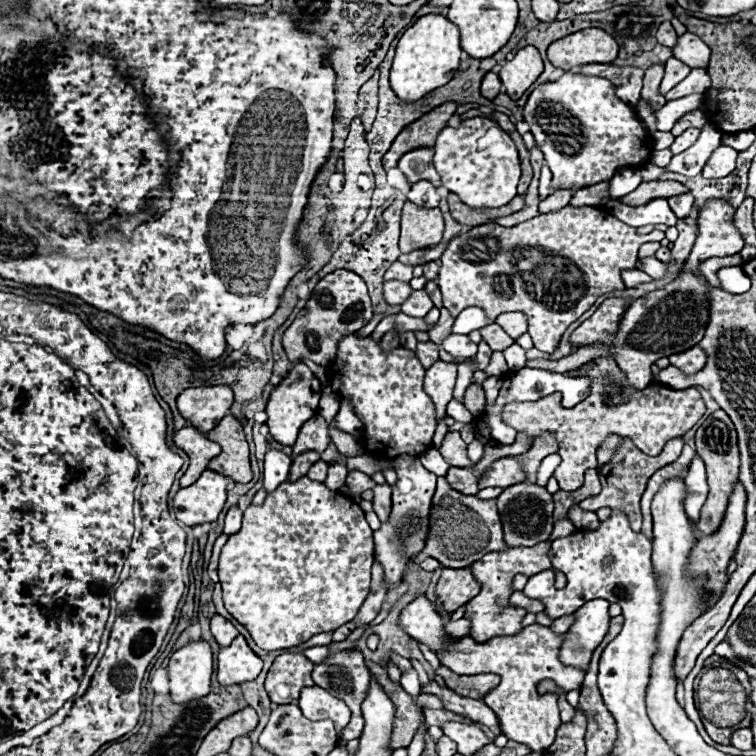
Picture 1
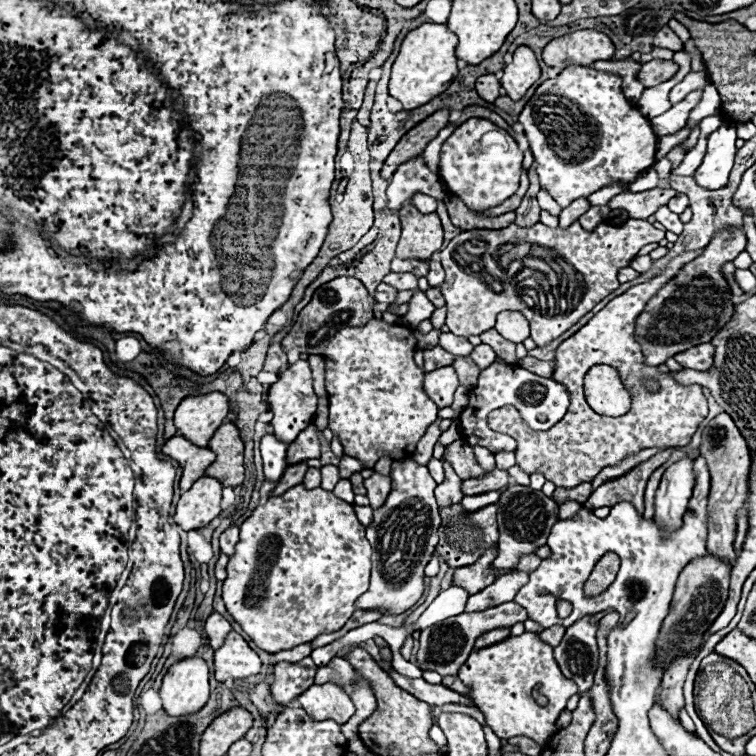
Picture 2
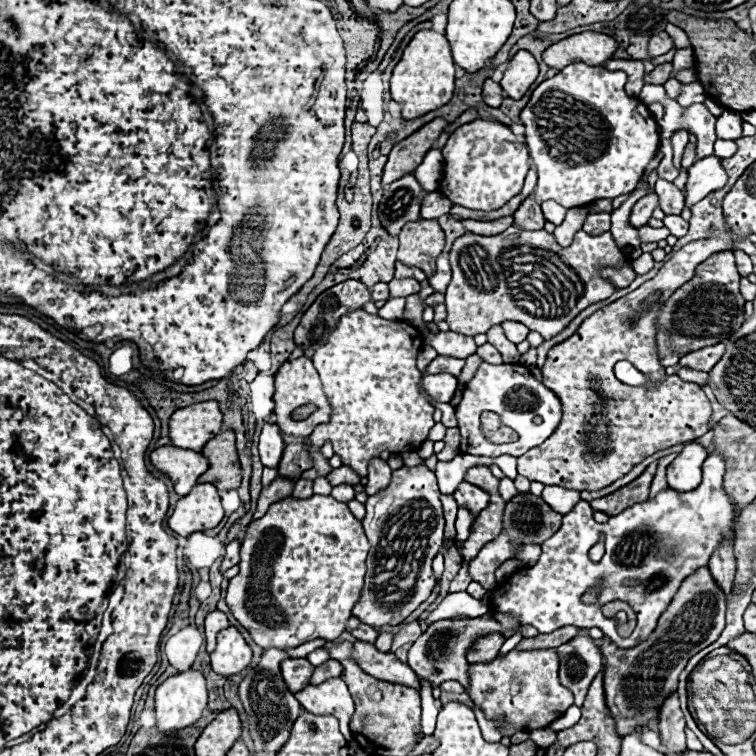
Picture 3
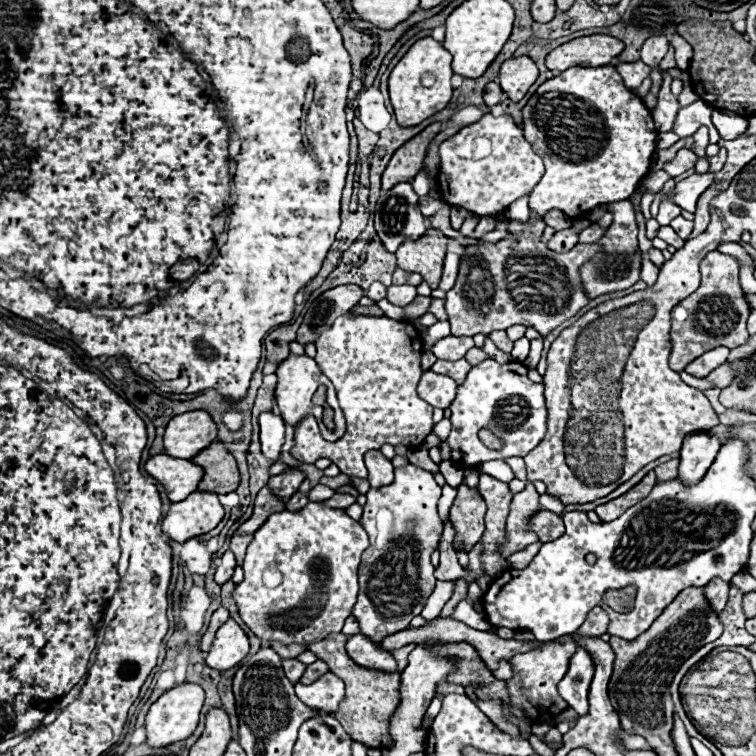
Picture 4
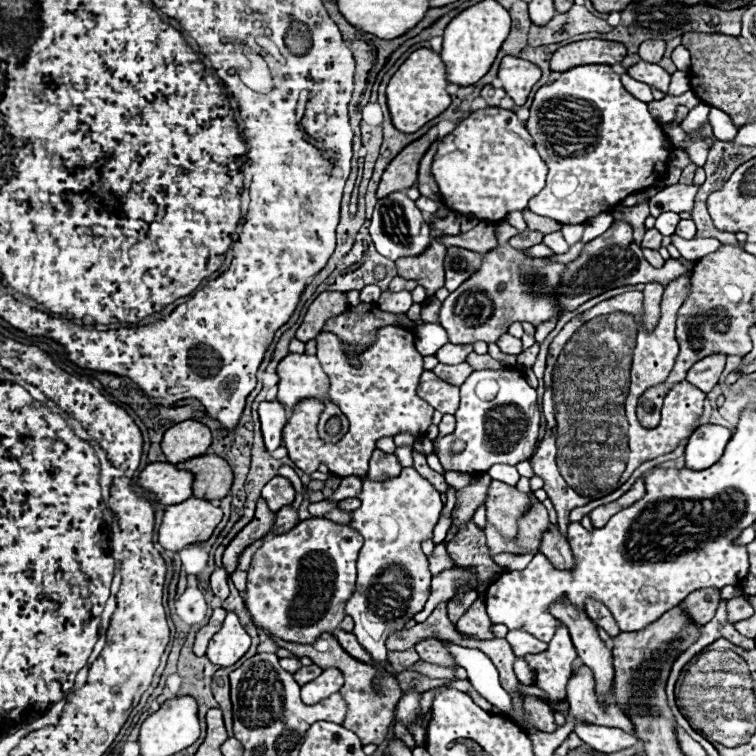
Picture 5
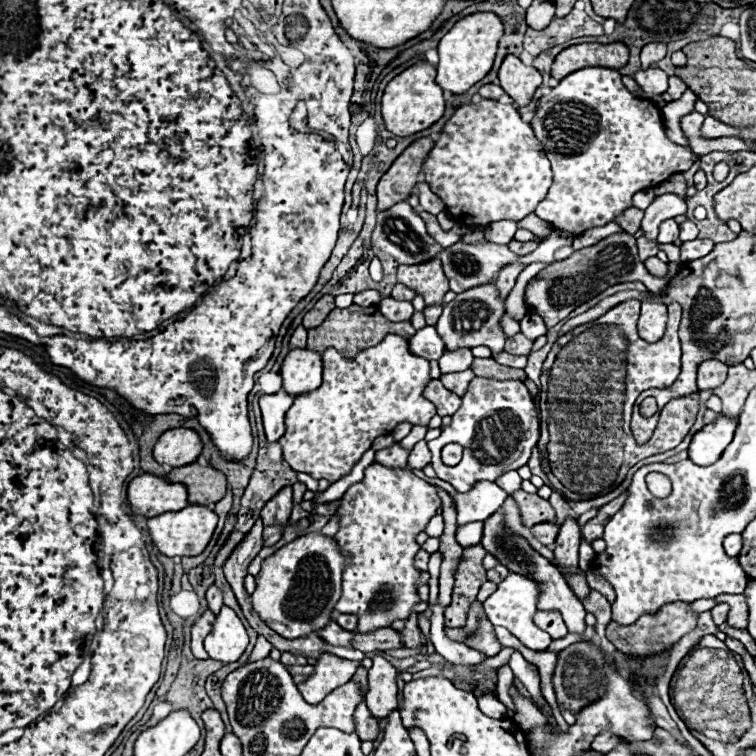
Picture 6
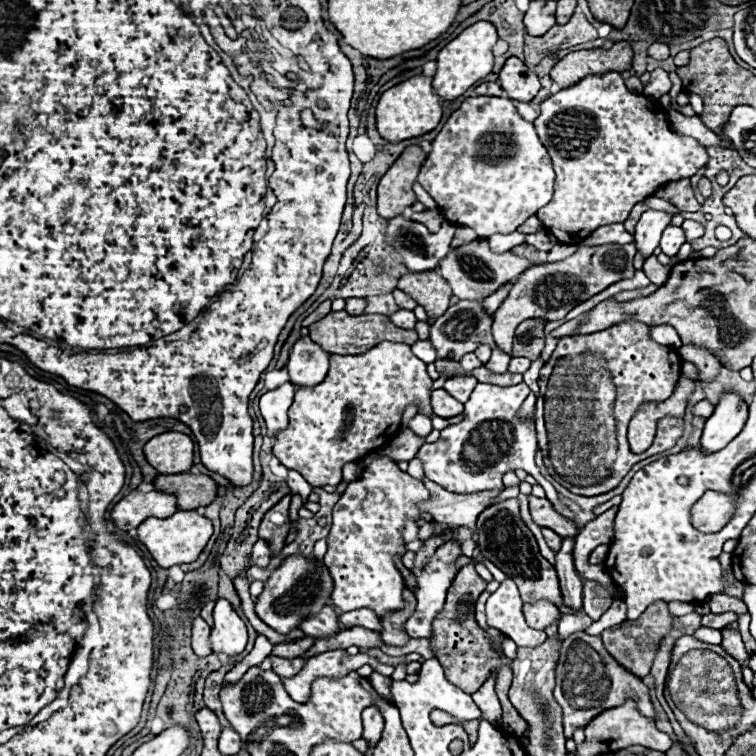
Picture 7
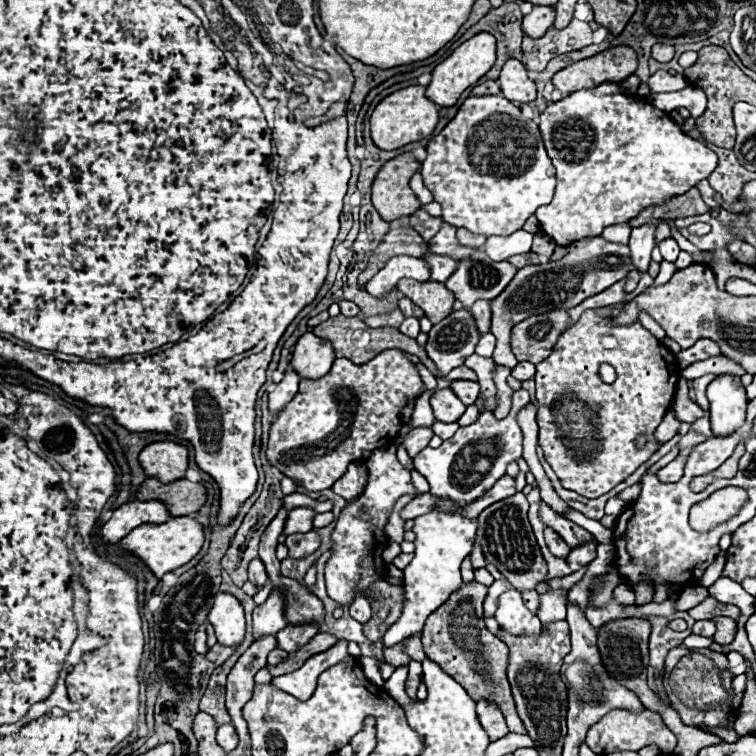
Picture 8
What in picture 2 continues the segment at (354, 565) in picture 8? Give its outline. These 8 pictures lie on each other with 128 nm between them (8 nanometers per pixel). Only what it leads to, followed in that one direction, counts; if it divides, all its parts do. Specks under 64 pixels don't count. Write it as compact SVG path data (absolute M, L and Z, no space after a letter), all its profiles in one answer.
M394 460L390 478L392 492L386 502L374 510L372 524L366 526L366 538L372 544L372 576L370 588L358 598L356 608L402 614L410 610L426 590L424 568L438 546L442 518L434 498L434 488L438 484L426 466L420 466L414 460Z

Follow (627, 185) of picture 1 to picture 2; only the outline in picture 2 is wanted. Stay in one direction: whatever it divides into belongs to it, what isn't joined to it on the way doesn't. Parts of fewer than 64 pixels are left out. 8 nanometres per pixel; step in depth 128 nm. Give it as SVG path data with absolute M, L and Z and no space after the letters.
M612 184L612 186L606 186L606 188L602 188L602 190L594 192L594 194L590 194L588 200L590 200L592 206L604 206L604 204L608 204L608 200L610 200L612 196L616 196L616 194L622 192L622 190L624 190L624 188Z

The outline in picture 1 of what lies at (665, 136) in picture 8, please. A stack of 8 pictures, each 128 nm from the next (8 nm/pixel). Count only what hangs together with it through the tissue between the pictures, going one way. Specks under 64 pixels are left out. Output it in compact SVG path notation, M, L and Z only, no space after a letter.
M564 72L564 76L556 82L540 84L528 98L524 106L524 120L530 126L530 132L536 140L536 146L542 150L548 168L552 170L552 190L580 190L594 186L598 182L610 180L618 170L632 168L644 164L652 150L654 140L650 136L650 148L646 140L646 128L642 126L636 110L622 102L616 96L616 86L600 76L584 76L580 72Z

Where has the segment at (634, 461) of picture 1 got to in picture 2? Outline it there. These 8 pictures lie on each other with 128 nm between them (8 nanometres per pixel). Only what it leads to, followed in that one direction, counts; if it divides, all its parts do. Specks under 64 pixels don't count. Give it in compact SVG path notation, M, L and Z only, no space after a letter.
M664 450L656 456L652 456L650 460L642 462L634 470L630 470L626 476L606 482L598 490L594 490L594 494L590 494L590 498L584 502L584 506L590 510L596 510L596 508L614 506L614 504L626 500L626 502L634 502L638 512L644 512L646 482L650 478L650 474L670 458L670 454L672 454L672 450Z

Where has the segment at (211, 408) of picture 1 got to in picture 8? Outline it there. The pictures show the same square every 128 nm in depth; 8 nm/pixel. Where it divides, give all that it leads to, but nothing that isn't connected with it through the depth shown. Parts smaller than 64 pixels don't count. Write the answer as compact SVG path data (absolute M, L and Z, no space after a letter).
M154 442L140 452L140 464L148 476L174 482L188 470L188 450L176 442Z

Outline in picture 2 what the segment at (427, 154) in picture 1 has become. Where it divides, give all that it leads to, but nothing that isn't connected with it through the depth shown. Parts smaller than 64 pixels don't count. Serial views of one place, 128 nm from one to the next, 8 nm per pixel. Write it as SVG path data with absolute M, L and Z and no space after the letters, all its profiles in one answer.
M422 156L402 164L394 172L390 186L386 190L386 196L388 196L386 208L396 214L400 212L404 202L414 198L414 194L428 194L428 196L434 196L436 200L446 198L446 190L442 190L440 178L428 170Z

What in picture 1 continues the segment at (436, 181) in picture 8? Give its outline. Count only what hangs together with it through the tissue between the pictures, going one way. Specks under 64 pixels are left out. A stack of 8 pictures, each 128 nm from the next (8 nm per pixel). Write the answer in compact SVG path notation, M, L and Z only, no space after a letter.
M476 116L470 120L462 120L458 128L450 128L450 126L444 128L438 134L436 144L434 144L434 166L442 178L442 186L454 192L470 208L500 208L516 196L516 186L520 180L518 150L512 138L494 120Z

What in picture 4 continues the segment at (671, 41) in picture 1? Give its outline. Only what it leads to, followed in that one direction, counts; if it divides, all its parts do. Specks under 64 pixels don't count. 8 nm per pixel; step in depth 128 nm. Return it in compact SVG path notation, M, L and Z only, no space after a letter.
M654 36L654 38L648 38L642 46L642 62L646 62L648 66L652 66L652 74L650 76L656 76L660 78L660 70L658 70L658 64L660 60L666 56L668 52L668 40L666 36Z

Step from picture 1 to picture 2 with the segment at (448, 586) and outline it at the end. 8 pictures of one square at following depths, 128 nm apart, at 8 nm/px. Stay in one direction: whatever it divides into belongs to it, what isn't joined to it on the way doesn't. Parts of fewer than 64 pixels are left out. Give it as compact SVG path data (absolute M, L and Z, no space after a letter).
M488 548L474 564L462 566L454 570L454 584L468 590L468 594L476 594L490 586L496 580L496 574L490 570L494 558L498 556L498 548Z

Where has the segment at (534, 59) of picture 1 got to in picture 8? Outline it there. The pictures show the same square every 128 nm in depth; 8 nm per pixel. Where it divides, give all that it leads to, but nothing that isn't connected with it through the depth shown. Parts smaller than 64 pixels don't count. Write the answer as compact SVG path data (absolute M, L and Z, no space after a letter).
M508 60L504 64L500 78L498 78L498 84L500 84L504 98L508 98L510 102L526 104L526 102L532 102L536 98L536 86L528 78L526 66L518 60Z

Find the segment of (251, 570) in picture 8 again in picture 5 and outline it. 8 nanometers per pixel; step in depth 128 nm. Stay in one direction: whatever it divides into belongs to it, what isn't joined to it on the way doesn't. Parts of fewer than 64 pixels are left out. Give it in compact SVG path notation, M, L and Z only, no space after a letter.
M286 506L276 512L276 520L272 528L278 532L286 532L290 530L290 526L296 526L296 522L298 522L298 512L292 506Z

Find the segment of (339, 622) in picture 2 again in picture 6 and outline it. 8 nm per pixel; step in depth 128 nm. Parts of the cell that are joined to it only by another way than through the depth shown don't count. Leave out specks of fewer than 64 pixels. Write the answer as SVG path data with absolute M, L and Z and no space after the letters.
M322 534L300 536L262 562L262 570L256 576L256 590L250 596L254 610L282 638L294 640L312 634L324 628L332 618L334 604L340 598L342 570L346 564L336 540Z

